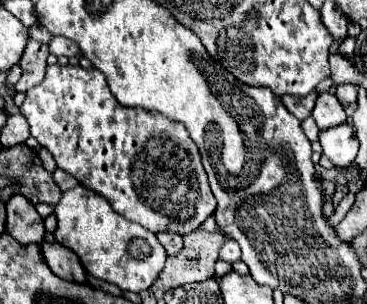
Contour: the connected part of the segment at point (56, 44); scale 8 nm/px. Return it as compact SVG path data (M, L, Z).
M53 36L51 42L49 42L49 52L55 54L55 56L67 56L67 58L71 58L71 56L79 54L79 48L77 48L75 42L71 42L71 40L63 38L63 36Z

